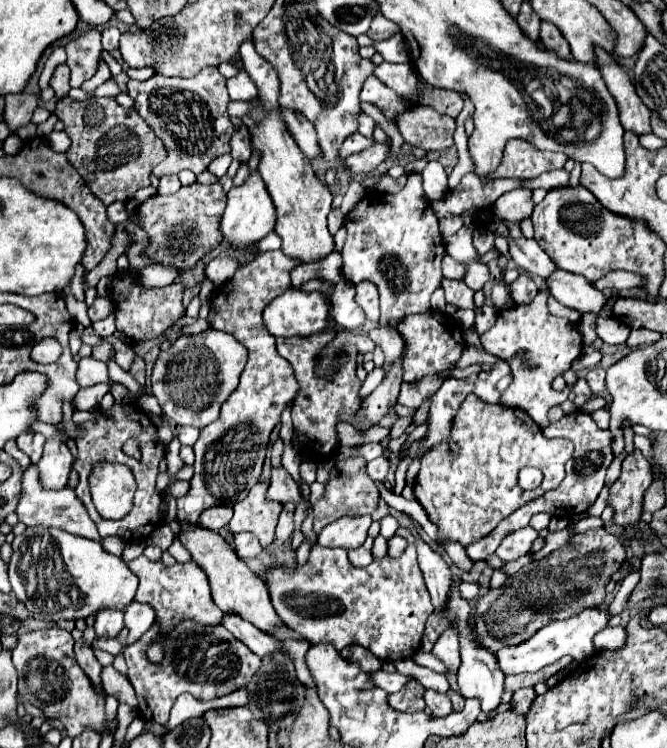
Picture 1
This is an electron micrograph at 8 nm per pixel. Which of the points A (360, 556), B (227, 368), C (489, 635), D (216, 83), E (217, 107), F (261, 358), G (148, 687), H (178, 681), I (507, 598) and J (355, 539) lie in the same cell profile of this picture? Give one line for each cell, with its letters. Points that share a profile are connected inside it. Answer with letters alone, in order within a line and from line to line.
A
B
C I
D E
F
G H
J

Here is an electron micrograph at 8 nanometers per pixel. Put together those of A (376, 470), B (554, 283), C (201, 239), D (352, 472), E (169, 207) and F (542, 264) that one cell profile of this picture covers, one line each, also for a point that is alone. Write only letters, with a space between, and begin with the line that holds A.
A
B
C E
D
F

